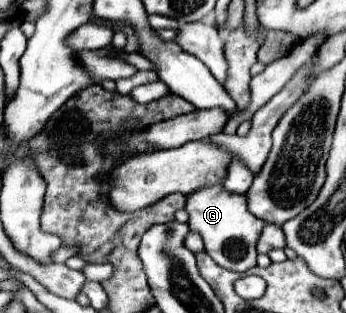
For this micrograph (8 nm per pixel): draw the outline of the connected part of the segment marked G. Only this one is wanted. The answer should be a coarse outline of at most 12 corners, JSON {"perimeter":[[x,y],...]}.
{"perimeter":[[224,186],[188,196],[190,230],[222,268],[256,266],[264,222]]}

